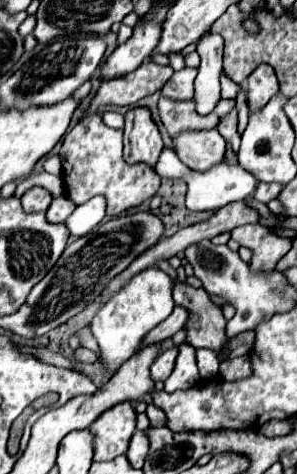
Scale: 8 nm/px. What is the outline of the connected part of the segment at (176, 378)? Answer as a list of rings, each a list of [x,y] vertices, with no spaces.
[[[180,343],[178,359],[176,359],[172,375],[164,381],[164,391],[174,393],[178,389],[190,389],[192,385],[198,385],[198,381],[200,381],[200,375],[196,367],[196,349]]]

